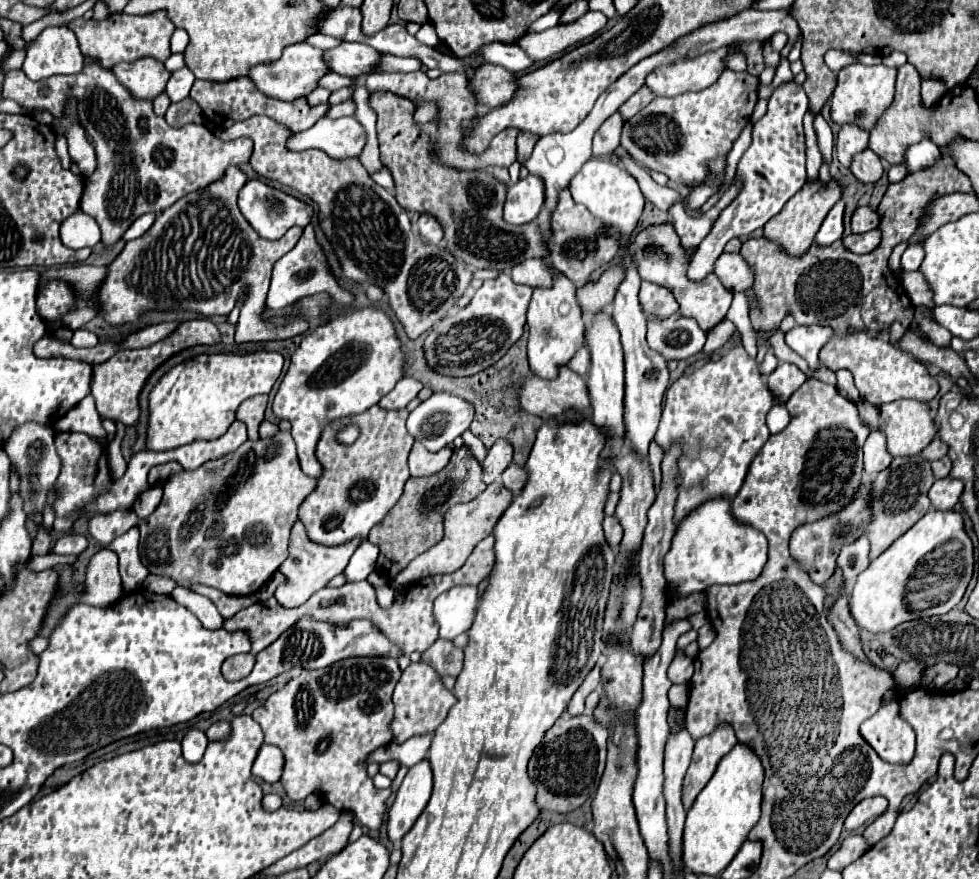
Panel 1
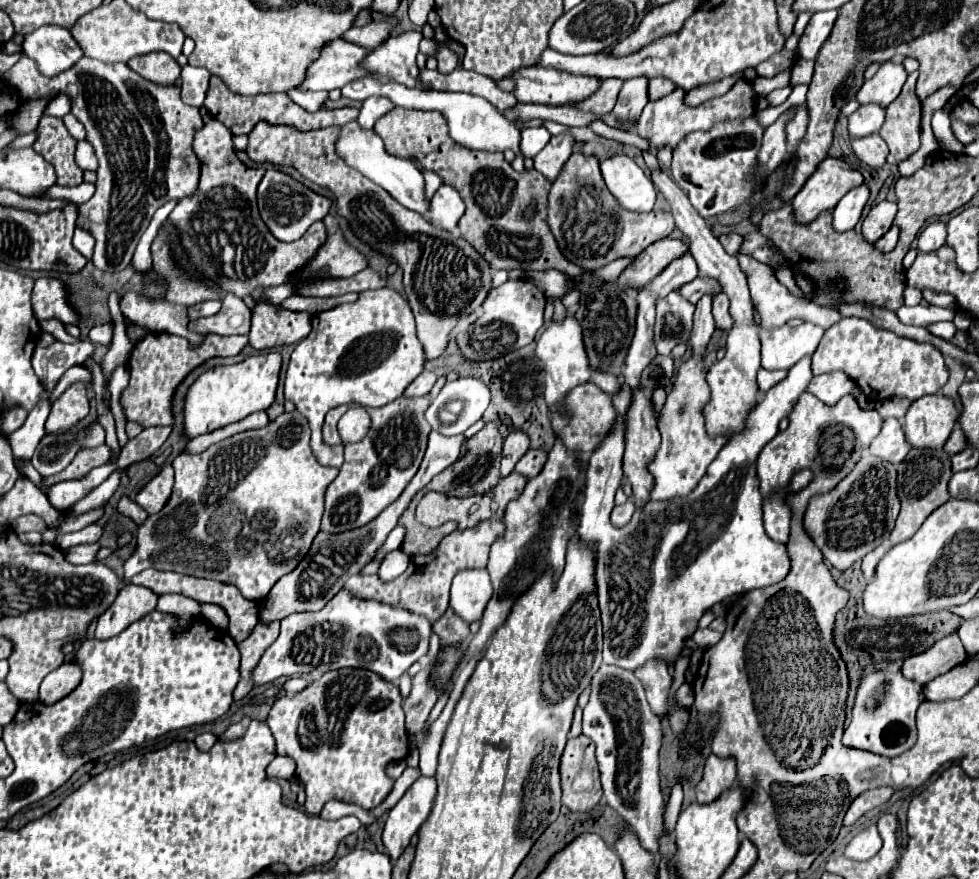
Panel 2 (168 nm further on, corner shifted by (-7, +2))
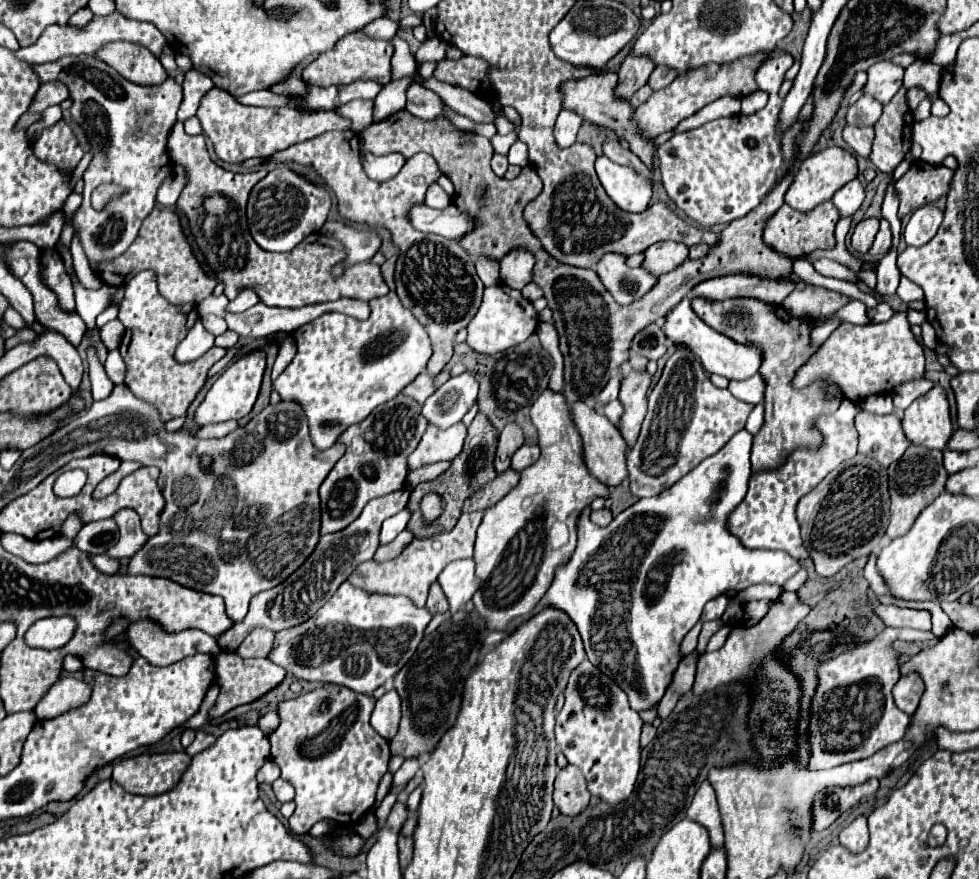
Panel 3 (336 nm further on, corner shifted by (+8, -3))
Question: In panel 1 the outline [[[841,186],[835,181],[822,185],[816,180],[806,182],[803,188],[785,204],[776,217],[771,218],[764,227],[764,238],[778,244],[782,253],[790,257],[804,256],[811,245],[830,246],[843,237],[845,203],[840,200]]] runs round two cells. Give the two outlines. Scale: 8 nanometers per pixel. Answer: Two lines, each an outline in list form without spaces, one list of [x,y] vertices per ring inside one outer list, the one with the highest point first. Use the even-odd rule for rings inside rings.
[[[818,180],[812,183],[806,182],[803,188],[785,204],[780,214],[765,224],[764,238],[778,244],[785,255],[801,258],[814,244],[815,235],[821,227],[823,219],[840,197],[841,186],[835,181],[829,181],[826,185],[822,185]]]
[[[839,199],[829,210],[814,238],[814,244],[820,247],[830,246],[843,237],[845,203]]]

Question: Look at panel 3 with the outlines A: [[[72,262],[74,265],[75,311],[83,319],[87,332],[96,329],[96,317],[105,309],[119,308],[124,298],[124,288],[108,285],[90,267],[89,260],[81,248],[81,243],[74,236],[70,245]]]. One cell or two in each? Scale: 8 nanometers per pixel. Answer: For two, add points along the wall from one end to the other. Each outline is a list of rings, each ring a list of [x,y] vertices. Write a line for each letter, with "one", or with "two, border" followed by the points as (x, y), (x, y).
A: two, border (73, 276), (86, 288), (90, 289), (99, 288), (103, 281)

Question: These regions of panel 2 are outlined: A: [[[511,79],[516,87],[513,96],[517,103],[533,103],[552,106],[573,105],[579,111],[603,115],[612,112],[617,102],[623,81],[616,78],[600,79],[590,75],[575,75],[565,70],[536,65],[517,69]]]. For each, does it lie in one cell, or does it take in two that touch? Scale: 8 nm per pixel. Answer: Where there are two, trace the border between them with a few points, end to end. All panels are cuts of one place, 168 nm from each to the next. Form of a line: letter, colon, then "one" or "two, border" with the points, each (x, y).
A: two, border (601, 79), (599, 88), (592, 95), (572, 104)

